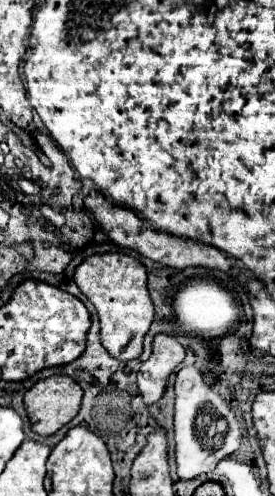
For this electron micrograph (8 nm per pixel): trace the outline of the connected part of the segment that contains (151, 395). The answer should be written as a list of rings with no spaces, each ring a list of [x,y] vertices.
[[[156,335],[152,345],[152,355],[146,363],[142,363],[138,373],[138,389],[144,397],[146,405],[156,403],[166,389],[170,373],[184,361],[186,351],[170,335]]]

